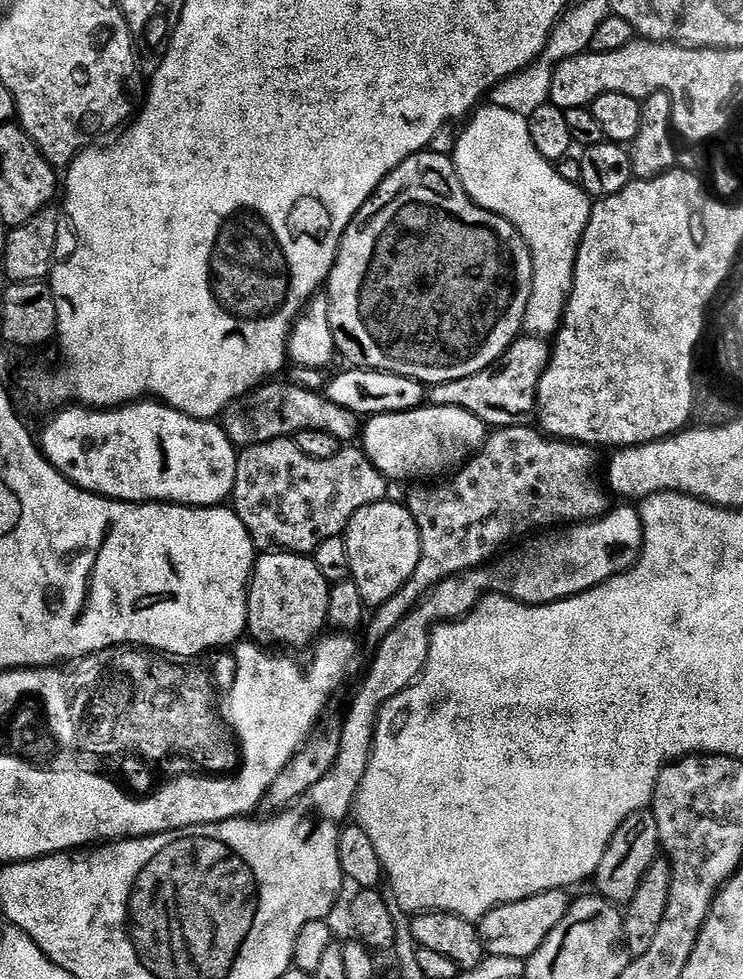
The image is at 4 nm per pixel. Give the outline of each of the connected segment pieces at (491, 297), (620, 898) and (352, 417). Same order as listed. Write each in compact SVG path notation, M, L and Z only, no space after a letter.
M432 151L415 152L409 160L404 160L378 185L370 201L373 212L369 214L365 224L363 215L352 219L340 239L340 249L326 281L330 330L334 334L337 353L341 357L344 355L349 360L347 362L349 365L372 368L376 372L398 374L411 380L419 380L425 386L445 384L458 378L470 378L470 374L478 374L489 368L521 335L526 306L532 293L532 255L522 234L518 234L516 227L506 222L506 218L474 203L458 178L458 170L451 155L444 153L443 156L440 152Z
M641 810L630 814L630 818L626 818L626 822L622 822L622 826L618 826L614 838L608 843L606 854L594 877L595 891L614 905L628 905L638 894L638 888L642 886L646 872L650 870L650 866L656 861L660 851L658 822L654 822L652 811Z
M291 382L276 383L265 383L224 409L222 427L237 449L243 450L271 440L294 438L302 430L322 430L326 434L334 434L334 438L341 442L355 441L352 439L361 435L361 417L338 406L327 395L311 392Z

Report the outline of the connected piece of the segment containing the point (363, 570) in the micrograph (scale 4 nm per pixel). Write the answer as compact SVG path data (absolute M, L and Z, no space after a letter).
M392 498L362 506L362 510L350 518L346 539L350 550L351 580L358 586L365 605L372 610L403 590L420 561L418 526L407 506L395 504Z

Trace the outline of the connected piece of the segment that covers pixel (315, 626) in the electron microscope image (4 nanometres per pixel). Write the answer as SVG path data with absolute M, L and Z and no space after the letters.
M283 550L261 555L248 586L247 635L261 646L285 644L288 648L306 647L320 631L325 631L329 591L326 578L322 578L318 566L307 555Z

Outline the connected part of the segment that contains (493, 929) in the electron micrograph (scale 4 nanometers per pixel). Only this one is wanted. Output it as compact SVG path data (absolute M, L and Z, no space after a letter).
M567 891L540 892L536 896L528 896L525 900L515 900L509 904L500 904L494 910L490 910L478 922L480 929L480 941L485 953L498 958L518 958L528 961L550 938L550 930L566 918L566 910L570 903L570 896Z

